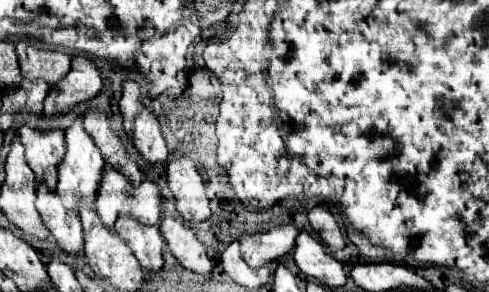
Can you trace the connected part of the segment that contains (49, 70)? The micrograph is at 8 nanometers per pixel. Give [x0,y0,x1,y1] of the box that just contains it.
[18,48,70,84]

